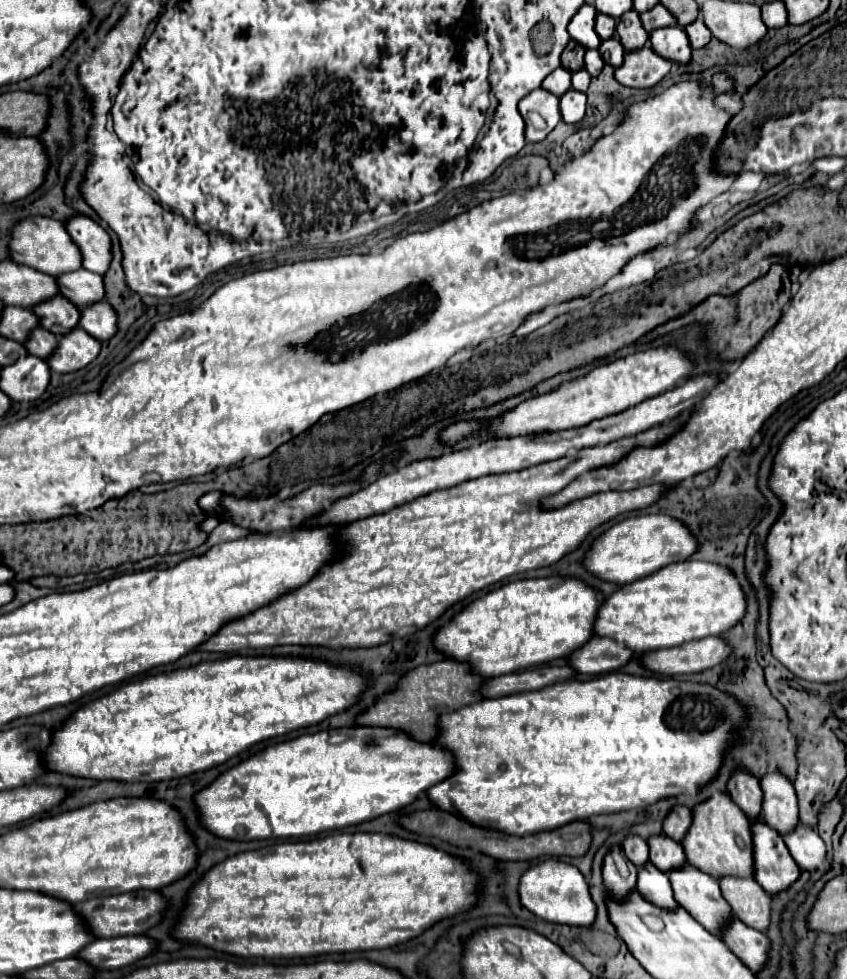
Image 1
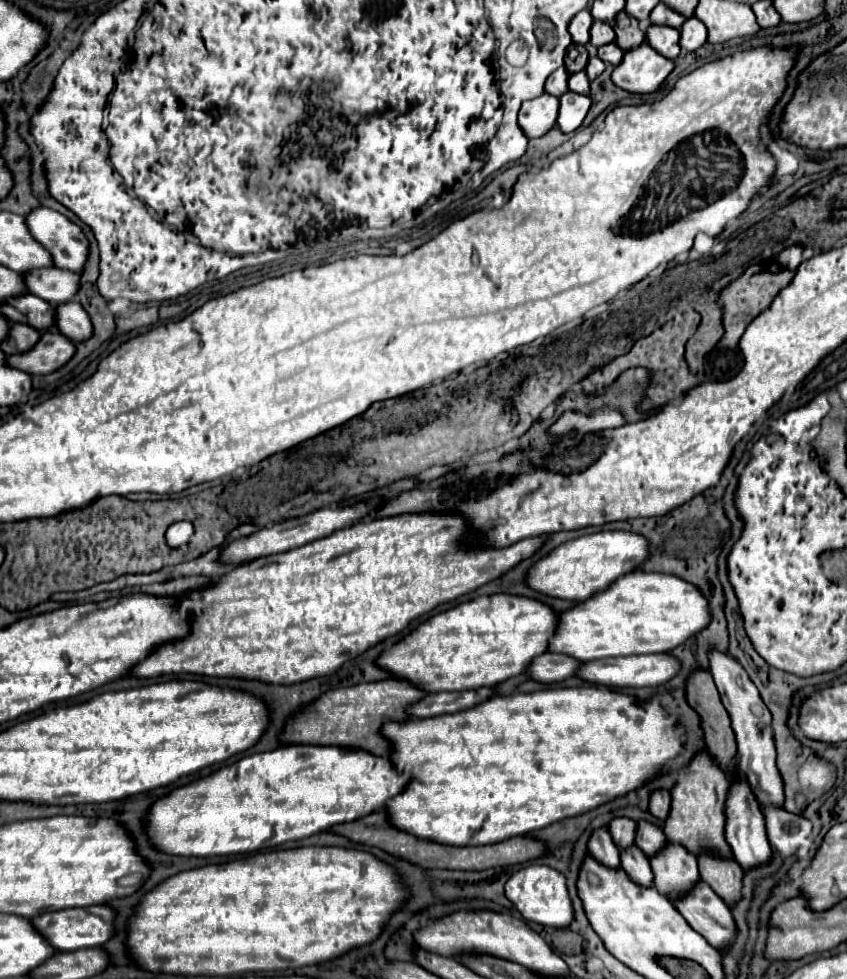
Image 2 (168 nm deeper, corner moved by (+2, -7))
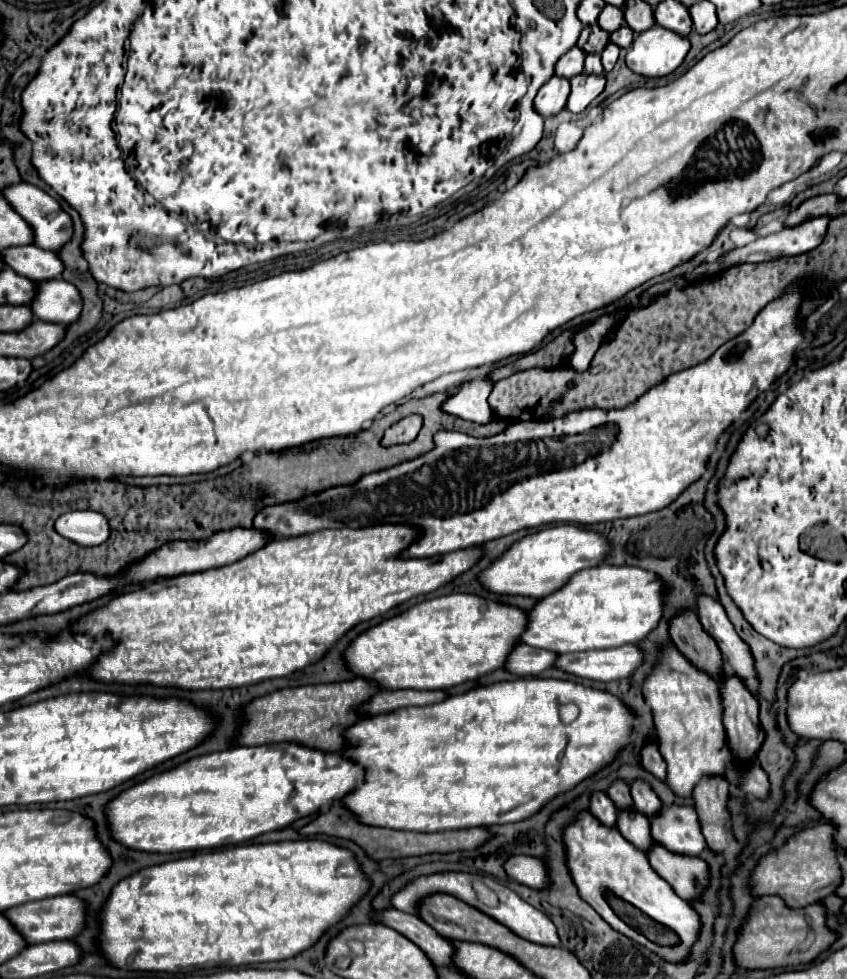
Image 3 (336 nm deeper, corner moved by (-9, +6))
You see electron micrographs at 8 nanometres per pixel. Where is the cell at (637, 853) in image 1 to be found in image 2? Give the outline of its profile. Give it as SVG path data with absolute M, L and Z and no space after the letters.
M617 817L609 823L609 833L619 849L629 849L635 843L635 831L637 823L627 819L627 817Z

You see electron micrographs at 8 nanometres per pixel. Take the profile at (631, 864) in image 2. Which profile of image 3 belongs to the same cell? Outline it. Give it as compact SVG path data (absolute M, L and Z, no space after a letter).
M626 808L624 812L618 810L618 822L616 828L620 834L634 844L640 850L646 850L652 846L652 836L650 836L650 822L646 816L640 816L634 808Z

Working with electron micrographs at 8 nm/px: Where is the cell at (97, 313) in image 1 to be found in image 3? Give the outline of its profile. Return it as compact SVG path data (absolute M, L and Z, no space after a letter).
M56 278L46 280L44 284L36 284L36 288L36 300L30 304L34 318L60 326L78 320L82 312L82 298L70 282Z

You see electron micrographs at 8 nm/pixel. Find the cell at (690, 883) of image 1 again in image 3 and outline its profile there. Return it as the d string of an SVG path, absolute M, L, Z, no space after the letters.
M662 806L660 816L652 816L650 834L656 842L664 844L668 850L688 856L700 856L706 848L698 814L693 806Z

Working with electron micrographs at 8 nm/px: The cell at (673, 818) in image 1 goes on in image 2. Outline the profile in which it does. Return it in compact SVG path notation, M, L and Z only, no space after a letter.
M655 791L651 795L651 801L649 801L651 815L657 817L659 821L665 821L669 817L669 809L671 809L671 795L669 795L669 791Z

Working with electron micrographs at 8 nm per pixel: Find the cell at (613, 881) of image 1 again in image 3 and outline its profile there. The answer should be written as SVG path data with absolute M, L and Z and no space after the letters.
M592 792L592 796L590 796L590 808L588 810L602 824L606 824L606 826L614 826L616 824L618 808L612 804L612 800L608 800L606 792Z

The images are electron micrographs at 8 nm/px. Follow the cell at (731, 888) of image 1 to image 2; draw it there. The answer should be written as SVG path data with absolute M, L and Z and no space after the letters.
M709 855L699 857L701 879L723 899L729 907L743 899L743 869L737 861L715 859Z

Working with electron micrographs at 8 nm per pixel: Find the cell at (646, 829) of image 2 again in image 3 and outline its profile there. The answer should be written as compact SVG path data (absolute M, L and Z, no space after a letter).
M642 778L634 780L630 784L630 792L632 792L632 800L634 800L636 810L642 812L642 814L646 814L648 818L654 816L662 808L660 798L656 796L656 792L652 790L652 786L646 780L642 780Z

